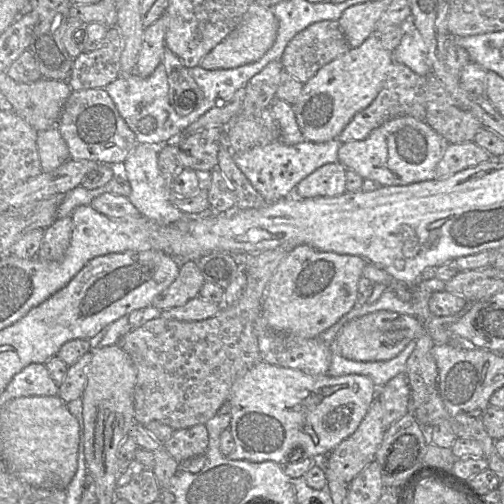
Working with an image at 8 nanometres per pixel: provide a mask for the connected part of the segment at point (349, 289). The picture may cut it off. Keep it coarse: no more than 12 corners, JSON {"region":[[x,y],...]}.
{"region":[[293,247],[261,310],[317,338],[356,305],[358,255]]}

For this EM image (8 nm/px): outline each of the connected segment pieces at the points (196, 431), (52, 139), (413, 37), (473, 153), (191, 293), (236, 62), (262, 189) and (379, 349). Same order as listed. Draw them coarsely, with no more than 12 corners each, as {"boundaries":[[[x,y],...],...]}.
{"boundaries":[[[206,426],[174,430],[163,447],[178,463],[204,455]],[[57,127],[37,131],[42,171],[70,159]],[[412,14],[400,26],[404,34],[394,61],[421,76],[431,67],[427,47]],[[474,142],[446,144],[435,178],[490,160]],[[181,261],[177,278],[153,299],[159,310],[183,306],[205,282],[197,261]],[[251,2],[234,30],[200,61],[208,70],[258,61],[278,21]],[[276,141],[233,160],[268,202],[294,195],[341,144]],[[380,310],[345,324],[333,351],[387,361],[425,332],[413,316]]]}

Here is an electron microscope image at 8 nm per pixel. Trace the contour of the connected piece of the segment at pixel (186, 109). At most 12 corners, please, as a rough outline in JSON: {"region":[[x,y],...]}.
{"region":[[168,48],[162,63],[169,102],[186,116],[204,94],[188,68]]}

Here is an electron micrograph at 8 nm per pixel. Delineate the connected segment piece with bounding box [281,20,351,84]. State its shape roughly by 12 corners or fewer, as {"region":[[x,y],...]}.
{"region":[[338,21],[290,40],[283,70],[305,84],[351,46]]}

